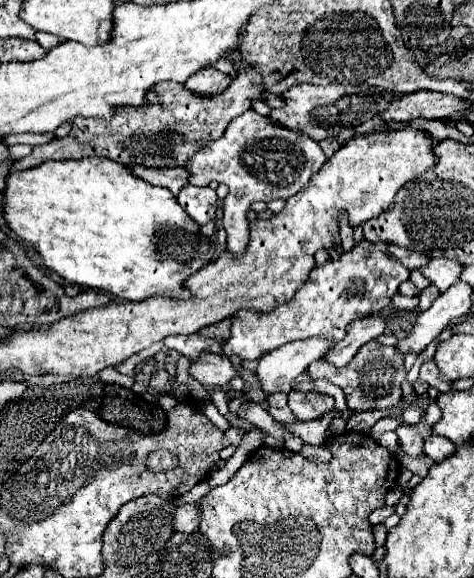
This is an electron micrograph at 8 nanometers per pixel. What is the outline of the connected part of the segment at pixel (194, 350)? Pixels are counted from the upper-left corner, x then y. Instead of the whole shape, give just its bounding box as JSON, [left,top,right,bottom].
[163,333,221,359]

